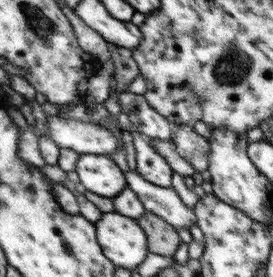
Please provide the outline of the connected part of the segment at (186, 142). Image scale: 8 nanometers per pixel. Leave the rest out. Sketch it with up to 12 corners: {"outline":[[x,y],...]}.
{"outline":[[192,124],[176,125],[177,151],[198,171],[212,145]]}

